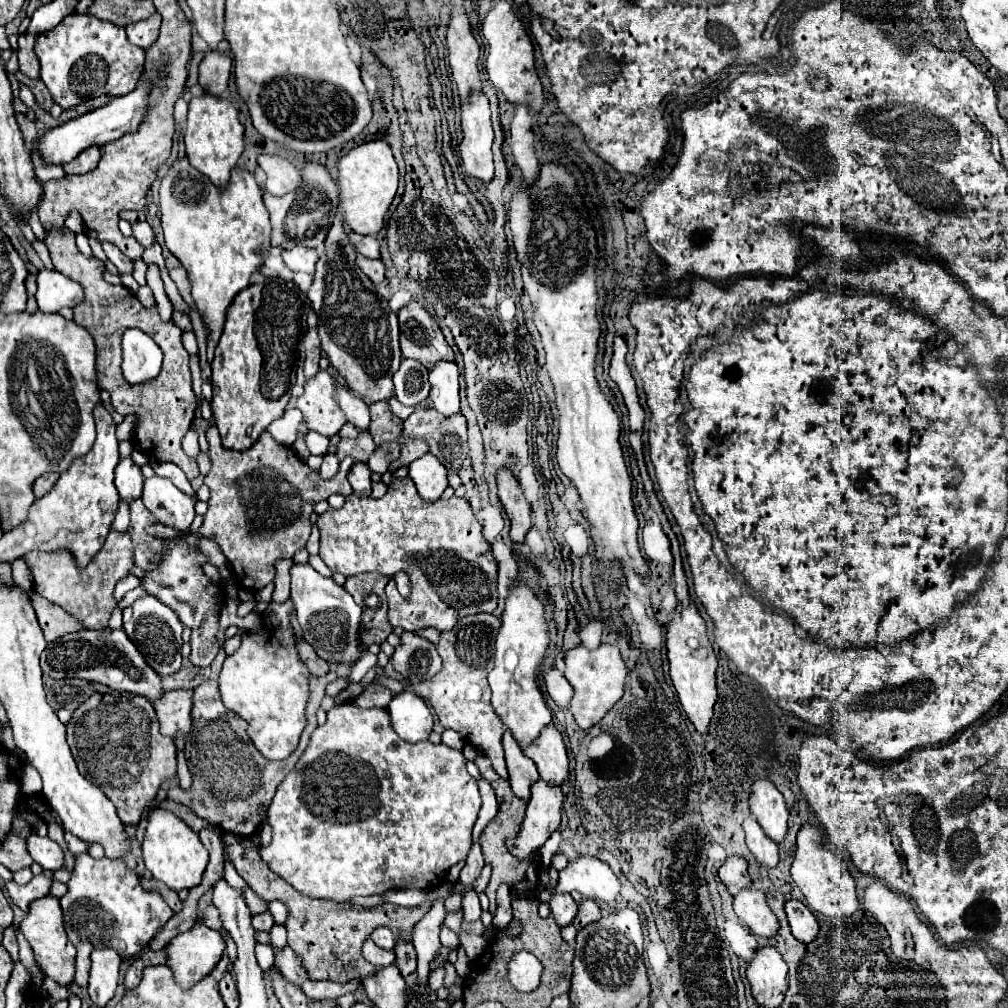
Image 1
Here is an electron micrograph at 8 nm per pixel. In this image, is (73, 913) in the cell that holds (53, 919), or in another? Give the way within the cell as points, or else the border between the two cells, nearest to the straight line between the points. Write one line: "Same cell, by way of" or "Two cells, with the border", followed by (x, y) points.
Two cells, with the border (60, 899), (65, 932), (76, 948), (76, 972), (73, 982)

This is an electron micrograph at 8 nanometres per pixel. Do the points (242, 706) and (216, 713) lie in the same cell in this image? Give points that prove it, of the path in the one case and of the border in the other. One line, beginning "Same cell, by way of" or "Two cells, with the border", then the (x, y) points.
Two cells, with the border (218, 681), (220, 697), (225, 708), (246, 722), (246, 731), (250, 741), (253, 741), (253, 746), (264, 757)

